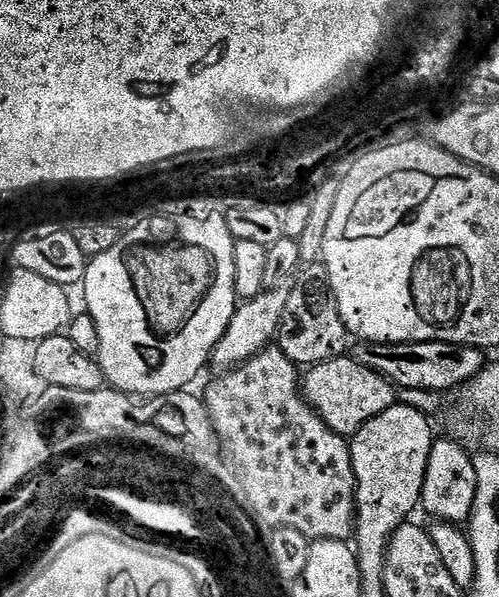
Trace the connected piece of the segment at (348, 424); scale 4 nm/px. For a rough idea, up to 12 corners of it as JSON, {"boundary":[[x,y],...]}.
{"boundary":[[347,354],[308,367],[301,387],[348,438],[397,403],[394,384]]}

